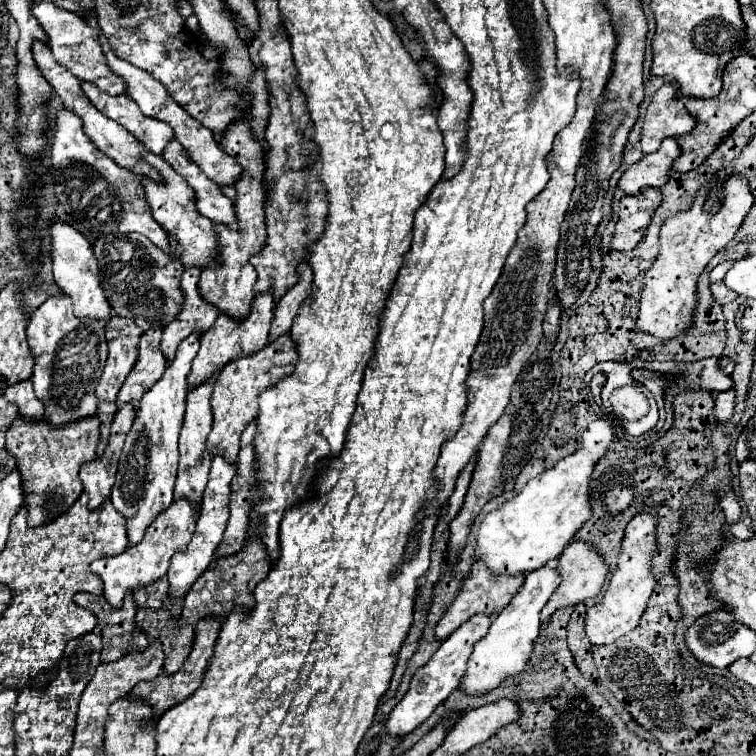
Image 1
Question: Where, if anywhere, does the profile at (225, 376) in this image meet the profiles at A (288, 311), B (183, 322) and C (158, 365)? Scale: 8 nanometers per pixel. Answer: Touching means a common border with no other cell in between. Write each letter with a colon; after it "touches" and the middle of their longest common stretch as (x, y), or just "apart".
A: touches (278, 336)
B: apart
C: apart

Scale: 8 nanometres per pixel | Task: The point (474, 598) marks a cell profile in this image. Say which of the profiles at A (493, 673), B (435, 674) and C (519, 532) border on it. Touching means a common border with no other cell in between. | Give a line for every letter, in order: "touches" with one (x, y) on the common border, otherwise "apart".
A: touches (511, 599)
B: touches (465, 621)
C: touches (493, 573)

